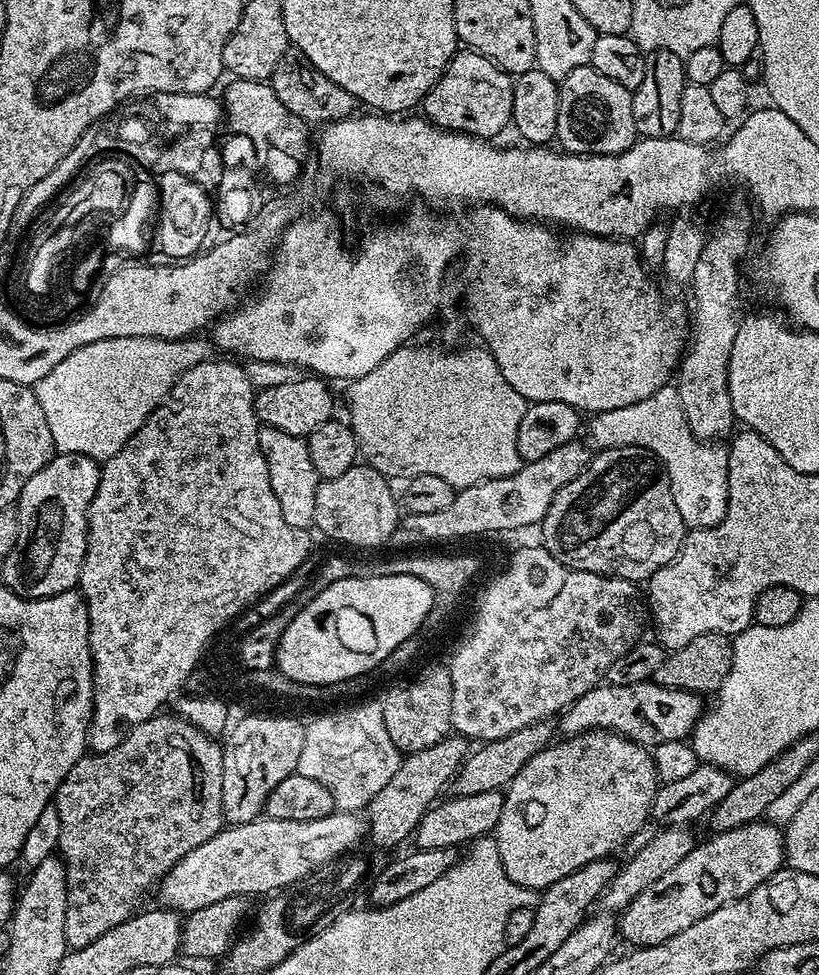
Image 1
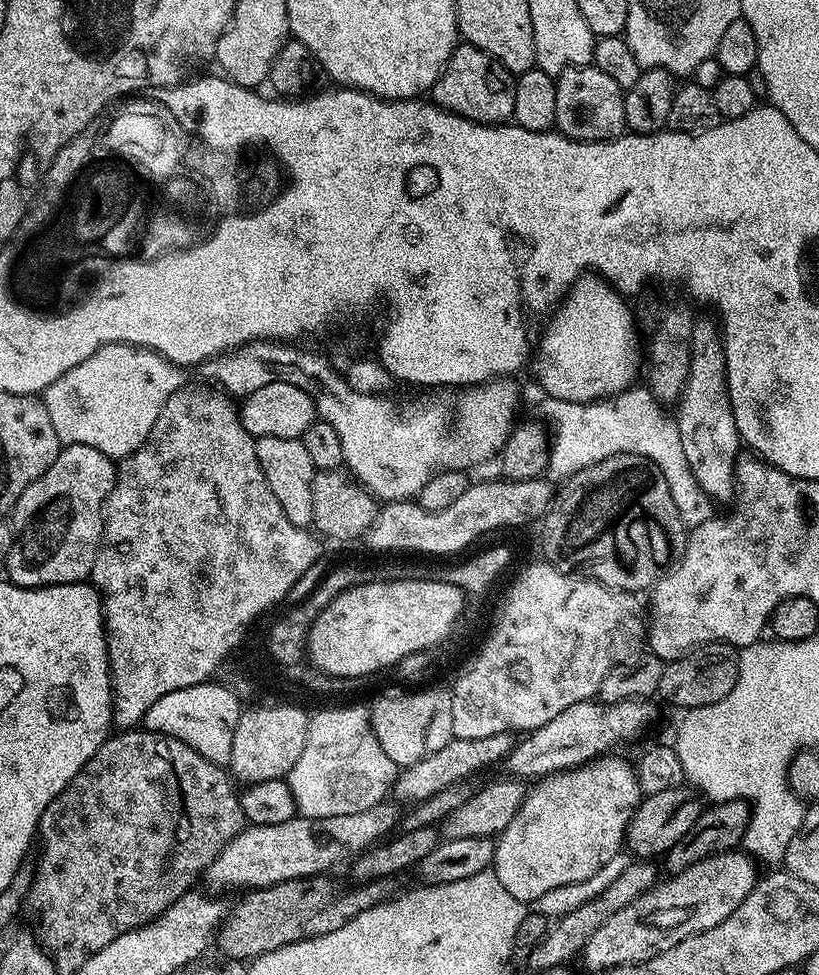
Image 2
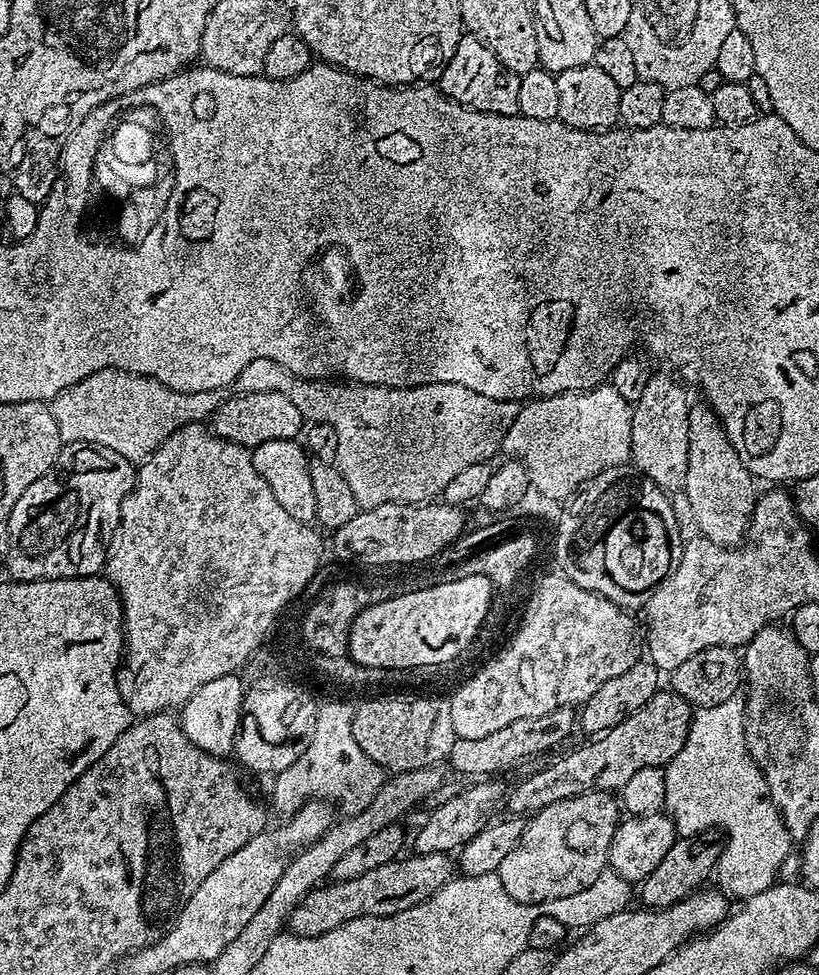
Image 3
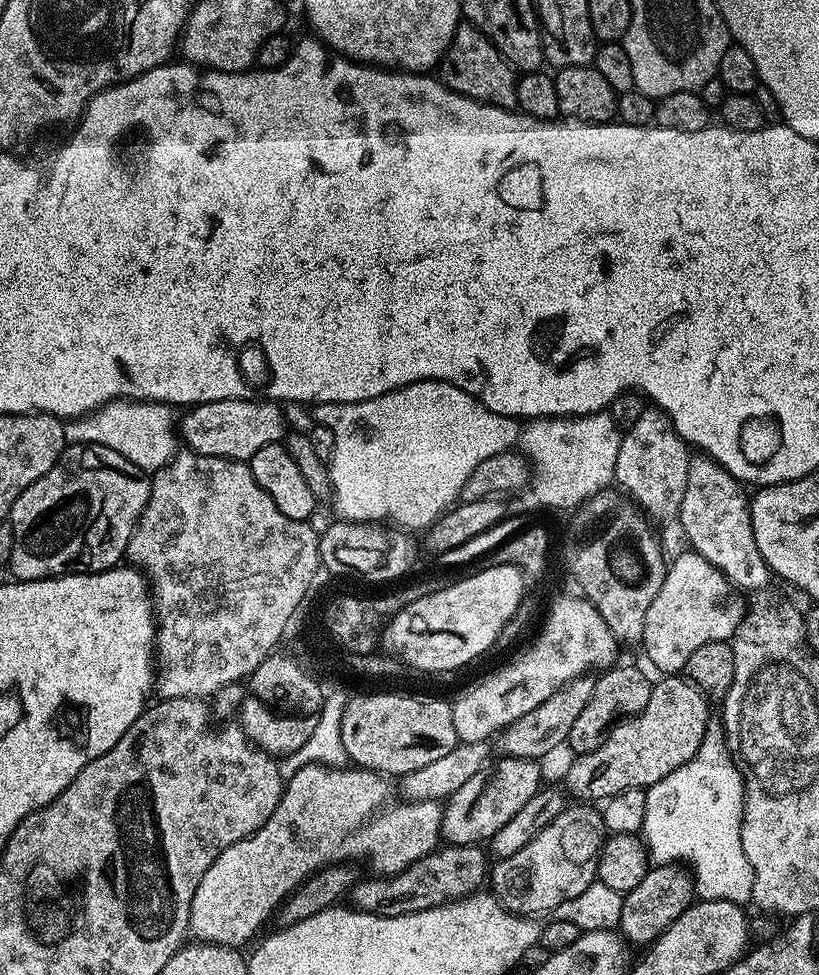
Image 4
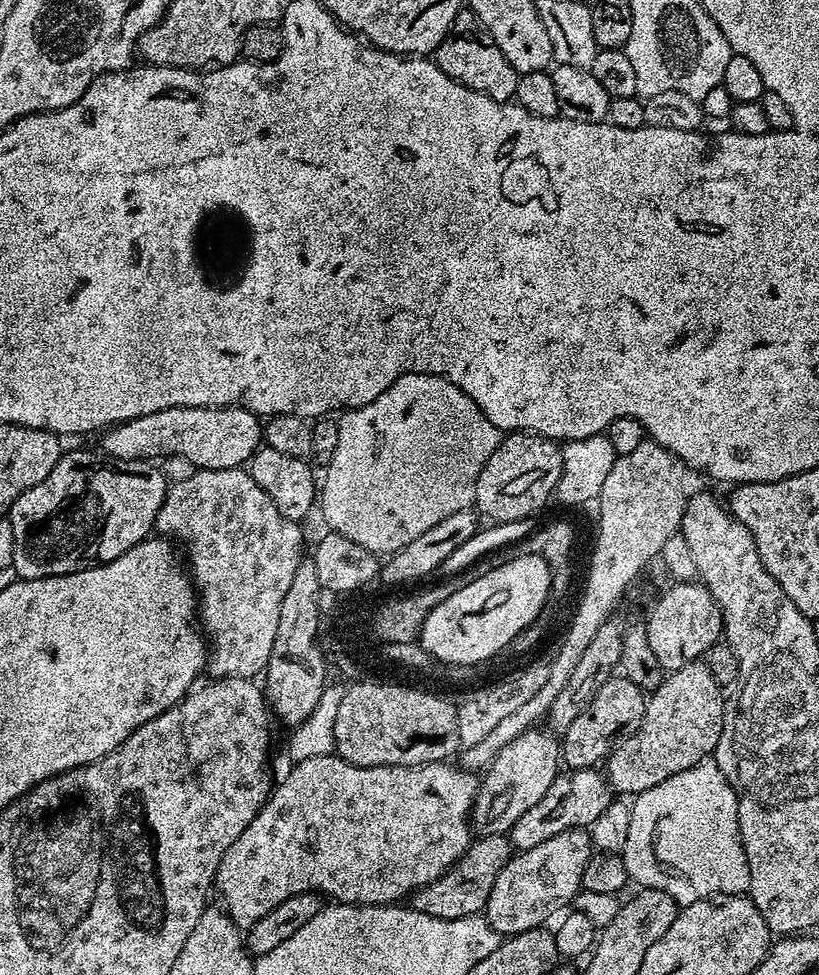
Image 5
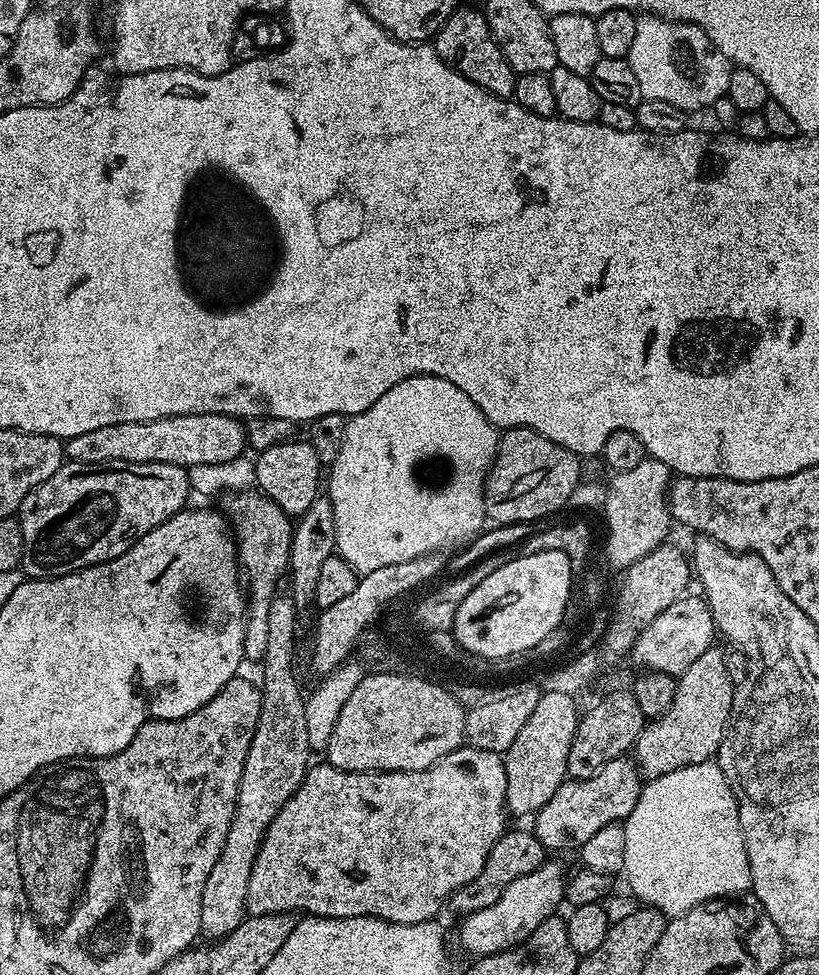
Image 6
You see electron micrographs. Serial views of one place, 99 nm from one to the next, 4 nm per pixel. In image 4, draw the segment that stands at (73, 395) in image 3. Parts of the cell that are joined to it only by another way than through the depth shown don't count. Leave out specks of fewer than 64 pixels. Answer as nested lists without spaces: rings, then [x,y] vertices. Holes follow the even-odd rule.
[[[111,400],[86,416],[69,419],[64,425],[64,438],[68,444],[97,444],[118,450],[122,458],[133,462],[140,469],[155,472],[172,461],[178,451],[178,416],[172,412],[175,412],[173,405],[159,404],[156,400]]]

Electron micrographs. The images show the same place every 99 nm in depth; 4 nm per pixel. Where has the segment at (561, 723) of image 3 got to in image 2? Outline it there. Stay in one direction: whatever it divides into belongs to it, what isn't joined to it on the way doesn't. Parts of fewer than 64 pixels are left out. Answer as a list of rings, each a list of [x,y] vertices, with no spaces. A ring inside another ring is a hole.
[[[511,732],[490,734],[490,738],[462,738],[461,740],[453,738],[450,742],[446,742],[446,746],[442,746],[442,750],[434,750],[434,754],[422,758],[422,762],[401,767],[396,773],[391,795],[401,805],[418,805],[434,794],[438,794],[439,791],[464,782],[460,780],[474,775],[479,768],[486,768],[490,764],[498,763],[499,760],[501,763],[517,743],[517,737]]]

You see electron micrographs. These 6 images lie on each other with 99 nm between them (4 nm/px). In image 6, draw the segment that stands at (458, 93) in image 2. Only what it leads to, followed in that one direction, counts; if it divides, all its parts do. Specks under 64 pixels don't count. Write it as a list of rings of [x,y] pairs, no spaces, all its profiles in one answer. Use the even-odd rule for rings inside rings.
[[[461,6],[454,15],[440,27],[434,37],[434,47],[442,62],[446,62],[455,72],[462,74],[470,82],[474,82],[491,96],[512,96],[517,73],[506,62],[498,42],[490,34],[490,26],[486,22],[483,11],[479,7]]]

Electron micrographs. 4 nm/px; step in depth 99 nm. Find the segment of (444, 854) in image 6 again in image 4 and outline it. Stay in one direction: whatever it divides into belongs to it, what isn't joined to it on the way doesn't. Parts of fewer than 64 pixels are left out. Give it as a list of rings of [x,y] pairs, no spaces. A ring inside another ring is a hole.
[[[307,764],[301,768],[297,768],[295,772],[287,777],[284,785],[284,792],[280,796],[278,806],[274,810],[274,814],[270,814],[270,818],[266,818],[266,822],[254,834],[250,834],[246,838],[242,838],[238,842],[234,842],[234,846],[230,846],[226,850],[222,850],[222,854],[218,854],[218,858],[214,858],[214,862],[210,866],[210,870],[206,870],[206,874],[202,874],[202,882],[198,882],[198,890],[194,890],[194,902],[190,902],[190,922],[188,930],[191,939],[196,942],[206,944],[226,944],[229,946],[241,946],[267,920],[268,915],[275,913],[280,905],[284,903],[284,899],[294,891],[302,881],[307,880],[313,872],[319,872],[321,868],[327,868],[329,864],[339,864],[341,862],[356,862],[352,860],[369,860],[372,863],[372,872],[377,876],[393,876],[402,870],[406,870],[414,862],[418,862],[422,857],[430,855],[436,851],[441,843],[440,823],[442,822],[442,808],[437,801],[434,800],[410,800],[405,799],[404,804],[387,804],[388,800],[388,784],[379,772],[370,772],[367,768],[359,766],[341,766],[339,768],[328,768],[324,764]]]

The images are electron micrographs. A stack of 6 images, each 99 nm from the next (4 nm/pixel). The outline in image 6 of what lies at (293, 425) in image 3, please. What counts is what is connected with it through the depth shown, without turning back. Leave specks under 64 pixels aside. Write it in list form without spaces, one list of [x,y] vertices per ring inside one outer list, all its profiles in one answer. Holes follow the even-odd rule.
[[[199,412],[146,422],[102,426],[64,441],[65,457],[83,464],[179,464],[185,468],[224,463],[245,455],[246,428],[235,416]]]

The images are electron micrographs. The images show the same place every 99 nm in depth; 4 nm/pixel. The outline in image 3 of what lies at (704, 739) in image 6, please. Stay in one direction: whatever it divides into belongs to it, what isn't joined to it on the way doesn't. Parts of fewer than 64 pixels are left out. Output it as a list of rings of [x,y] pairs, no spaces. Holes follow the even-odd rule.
[[[658,690],[654,694],[654,698],[650,698],[650,702],[646,702],[646,706],[642,706],[634,714],[630,714],[630,718],[626,718],[621,724],[614,726],[599,738],[593,739],[596,740],[593,744],[588,744],[585,748],[576,748],[573,752],[566,753],[561,760],[546,765],[541,772],[526,777],[508,796],[508,808],[512,811],[509,813],[535,814],[554,802],[562,802],[571,796],[580,796],[583,792],[591,792],[595,788],[623,790],[626,782],[630,782],[630,778],[634,778],[634,774],[638,774],[638,770],[667,766],[676,757],[678,750],[682,750],[682,746],[686,742],[686,734],[692,721],[693,711],[693,705],[687,704],[677,692]]]

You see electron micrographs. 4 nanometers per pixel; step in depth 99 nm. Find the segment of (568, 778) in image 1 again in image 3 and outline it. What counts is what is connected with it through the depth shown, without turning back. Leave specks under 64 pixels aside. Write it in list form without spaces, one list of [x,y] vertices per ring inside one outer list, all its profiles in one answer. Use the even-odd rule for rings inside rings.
[[[593,790],[583,792],[580,796],[571,796],[562,802],[554,802],[541,812],[535,813],[525,823],[520,840],[502,858],[500,877],[502,886],[506,886],[506,894],[523,904],[544,904],[548,900],[559,900],[566,895],[577,894],[586,890],[594,882],[604,868],[608,867],[608,847],[616,833],[616,826],[622,819],[622,808],[611,791]]]

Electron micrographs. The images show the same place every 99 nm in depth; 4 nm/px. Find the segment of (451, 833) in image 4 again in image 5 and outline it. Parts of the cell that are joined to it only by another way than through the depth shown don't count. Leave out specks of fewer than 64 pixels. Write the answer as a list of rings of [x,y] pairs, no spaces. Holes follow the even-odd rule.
[[[537,726],[514,738],[510,746],[502,746],[492,765],[483,773],[472,807],[473,829],[480,836],[511,833],[514,822],[518,822],[526,810],[542,802],[546,790],[550,790],[550,782],[554,782],[561,771],[562,744],[551,731]]]

